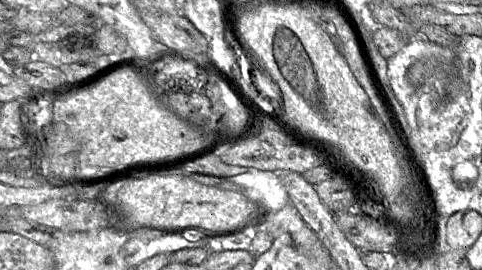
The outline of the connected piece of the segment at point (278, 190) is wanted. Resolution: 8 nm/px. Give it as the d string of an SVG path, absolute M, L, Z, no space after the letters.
M249 168L245 173L226 179L241 187L245 196L261 213L266 213L268 209L279 211L290 203L288 193L274 171Z

